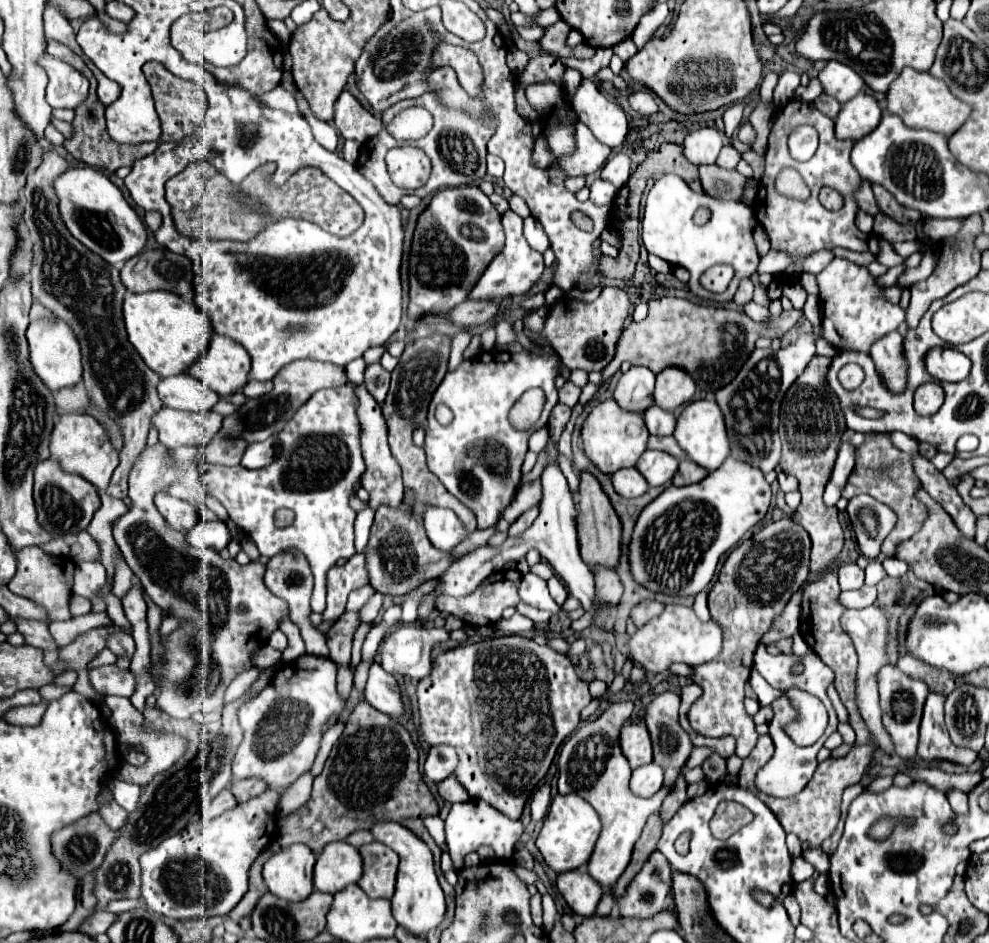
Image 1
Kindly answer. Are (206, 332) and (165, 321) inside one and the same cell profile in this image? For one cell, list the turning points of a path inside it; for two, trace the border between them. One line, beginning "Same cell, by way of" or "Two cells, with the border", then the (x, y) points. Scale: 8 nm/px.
Same cell, by way of (186, 328)

